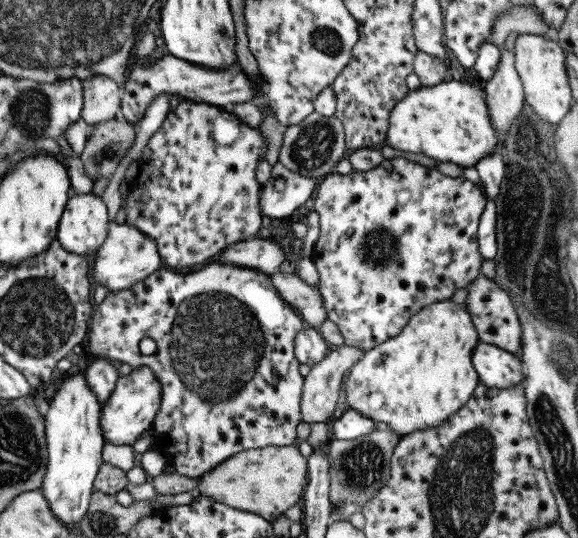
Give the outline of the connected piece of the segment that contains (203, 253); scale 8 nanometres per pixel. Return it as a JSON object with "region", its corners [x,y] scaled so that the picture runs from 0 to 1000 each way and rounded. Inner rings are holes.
{"region":[[[317,186],[303,206],[289,212],[279,236],[261,253],[254,270],[244,281],[239,296],[240,325],[228,340],[228,355],[211,370],[211,385],[220,396],[218,418],[247,429],[258,442],[266,444],[272,454],[280,489],[294,496],[337,496],[355,489],[362,478],[375,474],[379,463],[403,455],[415,448],[446,441],[453,418],[453,394],[448,385],[448,353],[452,346],[443,331],[445,301],[462,288],[462,266],[458,255],[446,238],[431,236],[417,229],[394,201],[362,191],[337,191],[337,188]]]}

